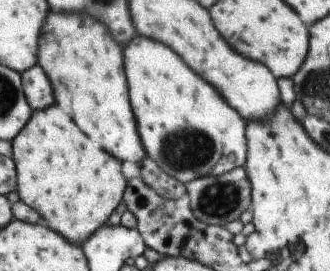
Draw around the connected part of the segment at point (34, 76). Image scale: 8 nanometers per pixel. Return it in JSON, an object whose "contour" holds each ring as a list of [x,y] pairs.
{"contour":[[[37,65],[28,67],[21,73],[22,92],[32,110],[49,107],[53,103],[53,93],[47,77]]]}

